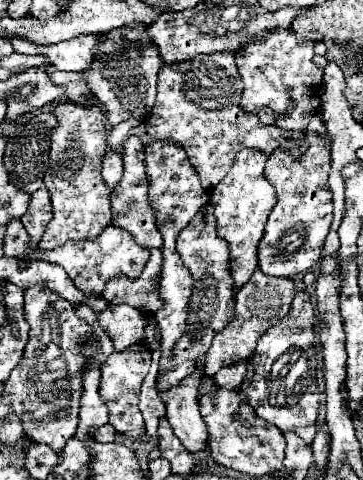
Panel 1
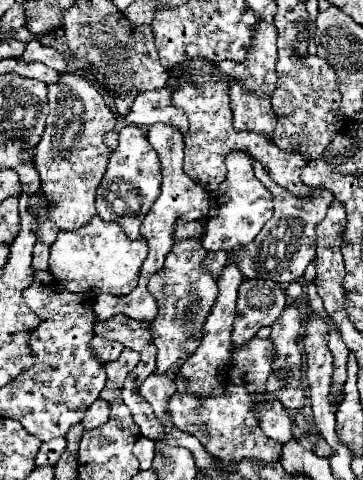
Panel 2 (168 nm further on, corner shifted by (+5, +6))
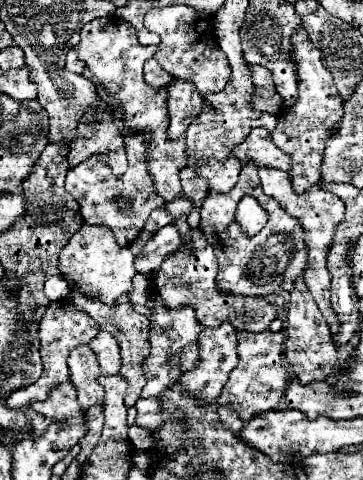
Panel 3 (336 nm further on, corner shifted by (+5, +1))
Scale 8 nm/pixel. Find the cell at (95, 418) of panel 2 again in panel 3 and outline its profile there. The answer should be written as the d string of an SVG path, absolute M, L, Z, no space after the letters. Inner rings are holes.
M78 345L68 355L68 367L74 387L78 389L78 399L84 409L104 399L104 389L98 383L102 375L96 353L88 345Z

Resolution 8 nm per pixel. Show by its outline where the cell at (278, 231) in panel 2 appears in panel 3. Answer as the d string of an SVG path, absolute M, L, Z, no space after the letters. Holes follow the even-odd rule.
M252 163L242 167L240 179L236 187L228 193L210 193L202 205L202 219L200 231L204 233L206 241L214 247L218 257L218 291L226 295L270 295L274 293L284 279L296 279L296 275L304 275L304 267L308 263L308 253L304 247L304 231L300 231L300 223L292 219L286 211L276 207L274 199L268 199L262 193L258 169ZM244 195L256 197L260 207L268 213L268 223L262 233L248 237L236 225L236 207Z

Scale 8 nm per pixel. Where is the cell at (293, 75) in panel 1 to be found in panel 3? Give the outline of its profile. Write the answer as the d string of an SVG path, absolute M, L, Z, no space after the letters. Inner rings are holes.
M252 129L252 133L244 139L236 151L232 151L232 157L236 157L242 165L246 161L252 161L256 167L274 167L290 173L292 161L290 155L278 149L272 141L272 135L266 129Z

